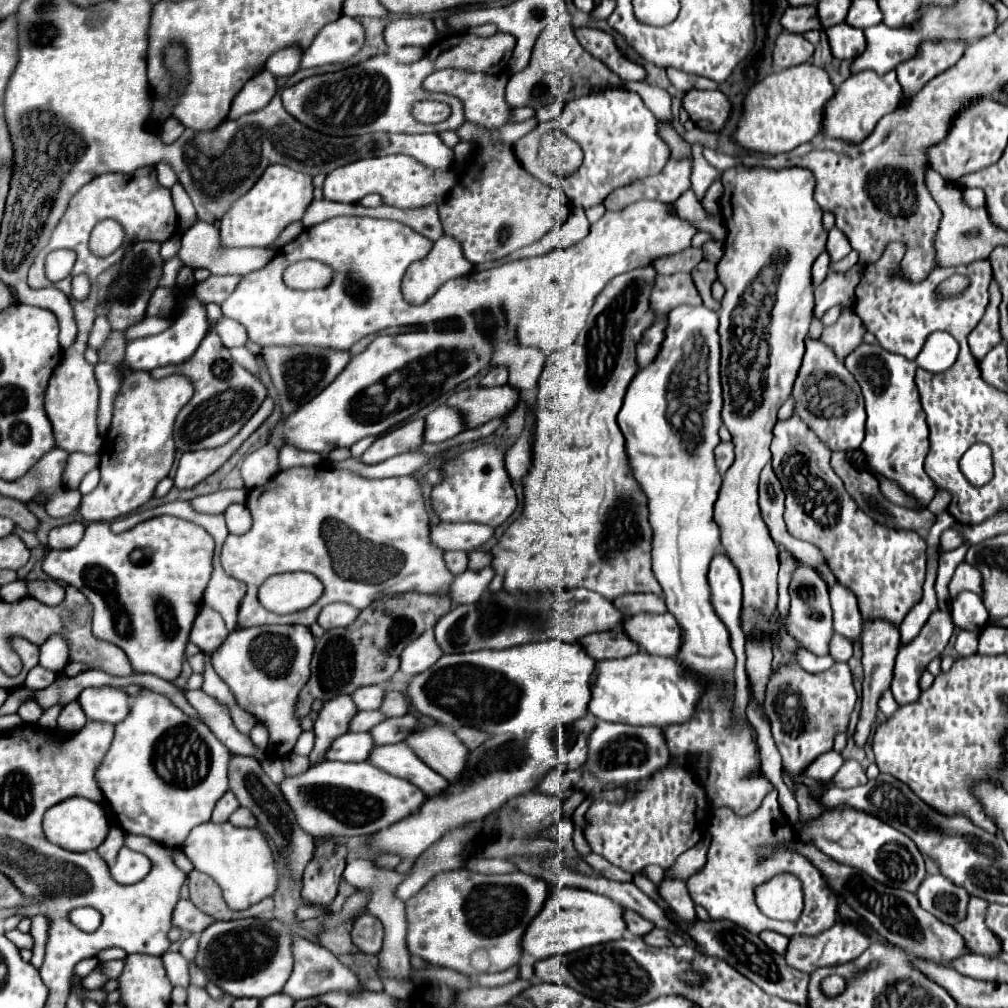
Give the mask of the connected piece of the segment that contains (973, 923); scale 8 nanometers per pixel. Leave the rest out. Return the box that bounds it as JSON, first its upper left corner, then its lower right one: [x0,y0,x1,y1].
[955,898,1001,958]

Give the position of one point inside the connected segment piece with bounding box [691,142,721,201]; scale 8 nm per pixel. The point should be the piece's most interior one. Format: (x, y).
(703, 174)

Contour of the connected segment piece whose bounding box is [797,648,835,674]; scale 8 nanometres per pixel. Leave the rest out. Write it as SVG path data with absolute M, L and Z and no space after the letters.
M803 648L797 652L797 658L799 658L801 668L805 668L811 674L823 672L823 670L827 670L835 664L835 660L831 656L815 656L815 654L811 654L809 650L803 650Z

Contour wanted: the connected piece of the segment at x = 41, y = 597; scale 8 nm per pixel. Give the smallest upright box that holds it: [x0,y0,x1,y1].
[29,580,65,606]

